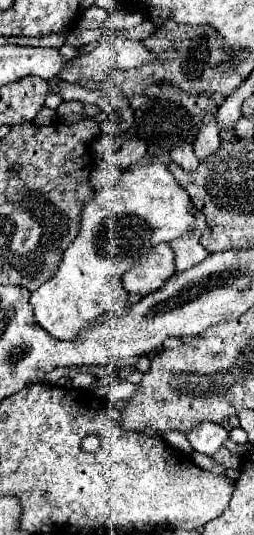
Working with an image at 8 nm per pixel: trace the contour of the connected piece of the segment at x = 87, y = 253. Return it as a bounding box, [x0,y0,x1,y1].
[31,163,193,339]

